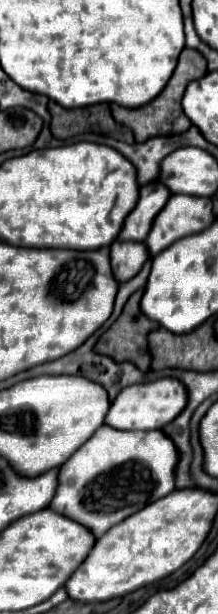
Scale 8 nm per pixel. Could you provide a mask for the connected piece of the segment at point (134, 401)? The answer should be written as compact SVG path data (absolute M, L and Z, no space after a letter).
M173 377L155 379L149 383L129 385L125 387L117 399L111 403L111 409L107 413L105 423L111 423L115 429L131 431L131 429L163 429L167 423L171 423L189 403L187 387Z

